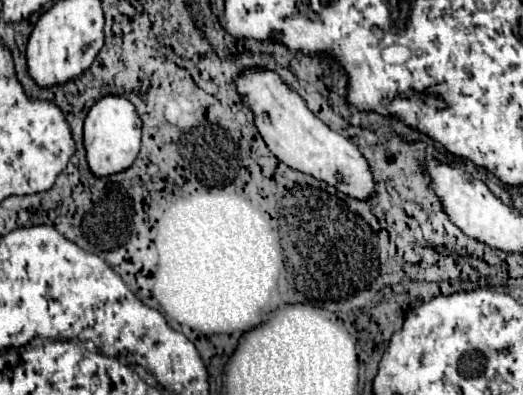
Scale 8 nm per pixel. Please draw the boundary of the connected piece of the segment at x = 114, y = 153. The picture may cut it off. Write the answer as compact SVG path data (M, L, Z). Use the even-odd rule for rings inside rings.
M104 96L102 100L98 100L90 108L84 120L84 148L90 172L96 178L102 178L130 168L140 150L140 134L142 134L142 122L134 106L126 98Z

